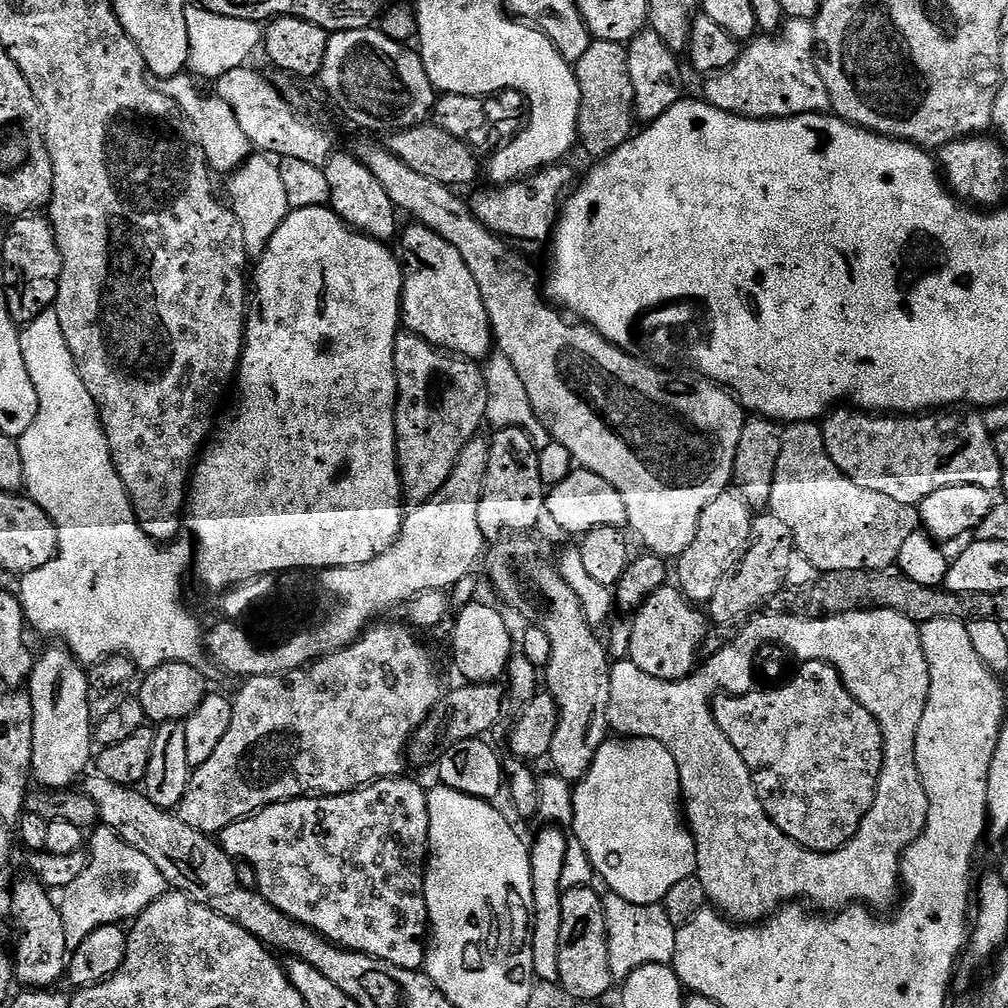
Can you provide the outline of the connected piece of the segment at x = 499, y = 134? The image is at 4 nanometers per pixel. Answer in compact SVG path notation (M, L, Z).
M501 92L494 96L463 96L462 94L444 94L437 99L434 109L434 123L446 134L454 134L469 148L492 148L503 140L512 140L516 131L521 131L520 115L526 112L526 101L518 92Z

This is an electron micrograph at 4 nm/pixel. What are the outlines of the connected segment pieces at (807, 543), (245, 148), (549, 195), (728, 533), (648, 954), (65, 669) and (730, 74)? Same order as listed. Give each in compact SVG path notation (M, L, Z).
M819 423L787 425L783 429L780 441L782 450L778 454L778 466L774 470L774 486L770 490L770 511L778 518L782 518L782 522L786 522L786 526L790 526L790 534L796 543L796 551L801 552L806 558L810 558L810 562L814 562L817 573L820 574L838 570L882 570L893 567L897 563L906 538L921 527L919 511L913 505L894 502L894 498L886 498L886 494L874 494L874 490L862 490L862 486L858 486L858 482L850 482L850 478L846 478L846 474L842 474L842 470L838 470L838 466L834 466L834 462L830 462L830 454L826 454L822 427Z
M186 72L168 79L155 79L155 86L160 92L166 93L183 110L183 114L191 122L203 152L206 154L209 169L215 173L233 173L248 161L252 154L250 140L242 131L234 116L232 108L216 94L206 96L196 86L197 81Z
M568 162L551 164L550 167L541 168L539 172L527 177L526 182L487 186L488 188L473 194L470 207L482 226L486 226L505 241L536 239L544 242L555 233L560 209L577 180L578 172L576 176Z
M729 486L698 518L698 530L694 530L694 542L686 546L684 553L678 557L677 568L674 568L674 576L678 581L678 587L684 593L690 603L697 606L707 606L710 598L718 587L718 581L722 574L732 565L744 541L748 539L752 529L754 509L748 505L746 498L742 498L739 487Z
M608 892L603 895L603 913L608 927L608 953L612 979L623 982L634 970L651 964L671 965L677 925L670 922L663 905L627 902L621 895Z
M63 646L48 648L39 653L32 665L32 674L26 681L26 691L32 698L34 706L34 758L32 759L32 776L41 789L68 790L76 779L89 771L94 760L94 721L88 705L88 674L85 665L79 664L76 657Z
M785 19L778 34L760 34L727 70L704 80L704 103L748 119L776 119L832 112L830 92L816 64L816 26L811 20Z

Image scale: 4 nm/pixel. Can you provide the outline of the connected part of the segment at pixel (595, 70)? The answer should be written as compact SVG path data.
M593 40L590 50L574 65L576 81L580 87L580 109L576 135L579 147L585 148L592 158L609 156L634 135L634 109L636 95L630 82L628 50L625 45Z

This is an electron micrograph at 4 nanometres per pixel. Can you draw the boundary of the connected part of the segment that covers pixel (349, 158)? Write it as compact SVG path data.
M333 151L328 163L322 168L326 181L329 182L328 204L349 228L381 242L395 241L398 236L398 228L396 232L398 210L394 202L390 202L386 190L382 190L382 182L378 182L378 178L374 178L374 174L366 170L360 157L351 151L348 152Z

